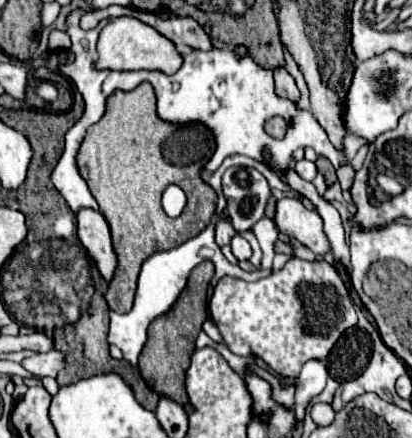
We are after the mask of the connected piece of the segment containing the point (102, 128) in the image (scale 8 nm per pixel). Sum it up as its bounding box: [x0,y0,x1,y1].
[78,83,216,313]

